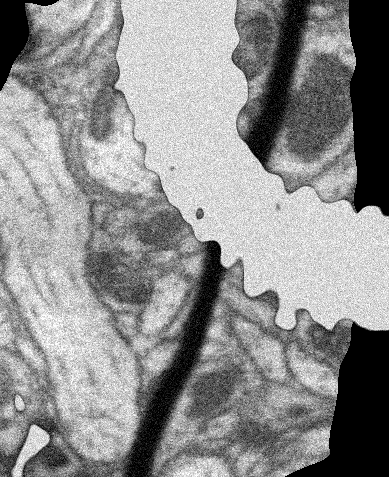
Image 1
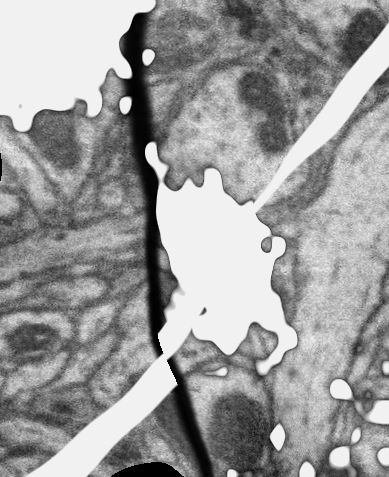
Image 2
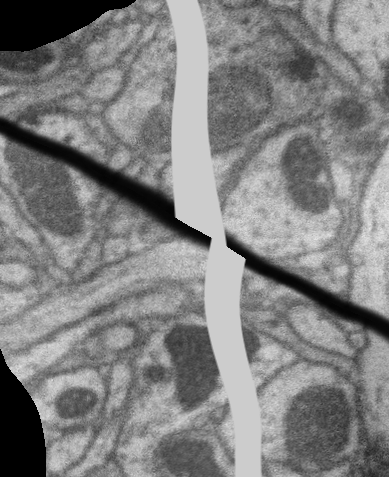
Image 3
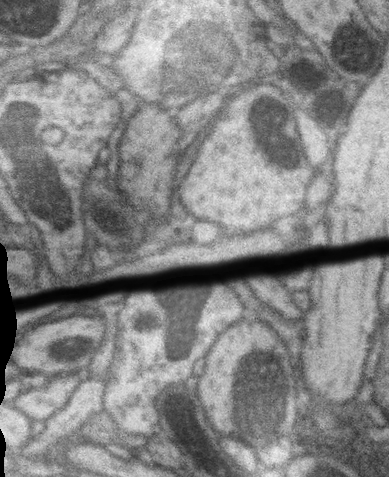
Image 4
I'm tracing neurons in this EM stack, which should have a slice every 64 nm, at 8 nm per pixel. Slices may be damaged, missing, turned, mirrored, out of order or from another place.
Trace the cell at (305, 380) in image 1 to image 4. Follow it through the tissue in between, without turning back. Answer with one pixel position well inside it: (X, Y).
(40, 404)

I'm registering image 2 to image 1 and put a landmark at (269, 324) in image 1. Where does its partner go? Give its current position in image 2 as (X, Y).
(90, 327)

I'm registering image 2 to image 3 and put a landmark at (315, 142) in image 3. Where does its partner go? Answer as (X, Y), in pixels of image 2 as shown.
(268, 86)

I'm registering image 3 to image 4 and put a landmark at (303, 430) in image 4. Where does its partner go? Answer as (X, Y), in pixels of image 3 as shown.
(366, 460)

